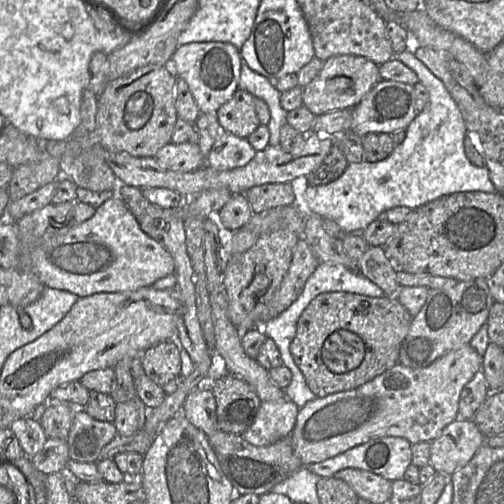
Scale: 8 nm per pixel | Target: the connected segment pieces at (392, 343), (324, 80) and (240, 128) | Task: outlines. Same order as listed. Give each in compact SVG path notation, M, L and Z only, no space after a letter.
M321 293L299 317L290 353L316 397L352 390L398 363L399 348L410 329L412 318L396 296Z
M337 55L323 63L319 74L303 87L303 106L315 116L342 109L354 108L380 81L379 65L358 55Z
M237 89L232 98L216 112L222 132L247 139L260 125L255 111L254 96L248 91Z

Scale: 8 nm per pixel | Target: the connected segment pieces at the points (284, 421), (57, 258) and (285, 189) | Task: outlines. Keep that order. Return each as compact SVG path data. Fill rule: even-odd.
M289 399L261 402L252 424L241 437L254 446L268 446L289 436L299 407Z
M113 197L96 208L95 214L66 233L38 245L31 253L35 274L45 287L65 290L79 298L96 293L117 293L150 287L157 280L175 274L175 262L170 253L139 226L121 198Z
M270 183L250 188L244 193L254 214L275 207L295 204L295 195L290 183Z

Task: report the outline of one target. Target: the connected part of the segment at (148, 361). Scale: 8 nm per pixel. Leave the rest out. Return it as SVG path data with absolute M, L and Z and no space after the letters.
M176 340L161 342L147 349L141 356L145 375L160 387L179 376L180 350Z

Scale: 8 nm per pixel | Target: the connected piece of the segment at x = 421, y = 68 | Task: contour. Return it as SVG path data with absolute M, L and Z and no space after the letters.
M413 45L394 57L416 73L419 82L426 87L429 93L429 100L425 108L417 113L413 121L407 126L404 141L395 146L392 153L384 160L350 163L343 174L335 181L326 185L309 185L305 190L304 208L306 211L321 218L335 221L340 226L342 234L362 235L362 231L371 222L378 219L382 212L394 207L406 206L415 209L441 196L456 192L496 192L496 188L489 178L488 168L486 166L475 166L465 154L464 139L469 132L459 107L444 83L415 56Z

